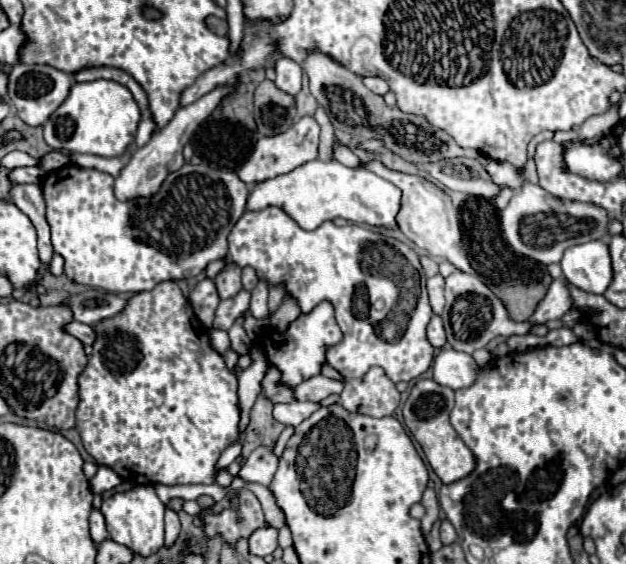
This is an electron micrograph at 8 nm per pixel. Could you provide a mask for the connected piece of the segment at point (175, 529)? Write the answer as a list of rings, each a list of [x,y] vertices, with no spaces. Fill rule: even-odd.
[[[167,508],[167,510],[165,510],[165,544],[167,544],[167,546],[171,546],[171,544],[177,540],[179,530],[181,530],[181,526],[179,526],[177,514],[175,514],[171,508]]]

